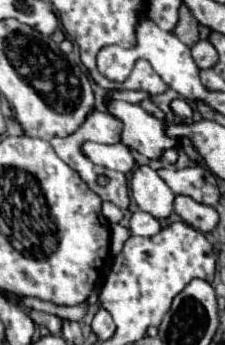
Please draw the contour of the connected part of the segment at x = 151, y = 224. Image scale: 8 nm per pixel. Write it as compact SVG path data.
M136 210L130 220L130 230L136 236L152 236L152 234L160 232L160 222L152 214Z

